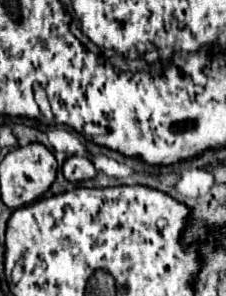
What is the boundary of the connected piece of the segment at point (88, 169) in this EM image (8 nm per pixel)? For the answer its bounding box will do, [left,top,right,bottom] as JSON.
[62,155,96,183]

